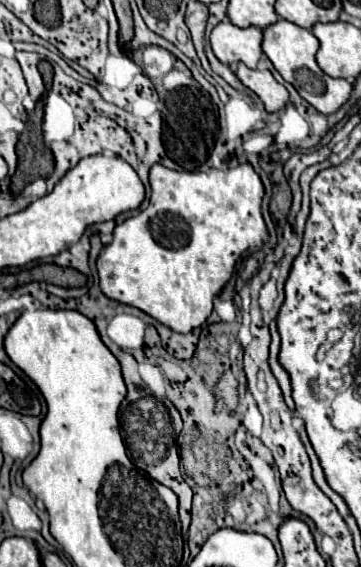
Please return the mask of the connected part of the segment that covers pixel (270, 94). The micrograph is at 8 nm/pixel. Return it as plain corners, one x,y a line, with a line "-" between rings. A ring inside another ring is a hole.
239,64
235,74
243,82
243,86
253,90
261,98
261,102
265,104
265,110
269,114
285,108
285,104
289,100
289,92
283,84
279,84
273,78
273,74
269,70
251,70
245,64

